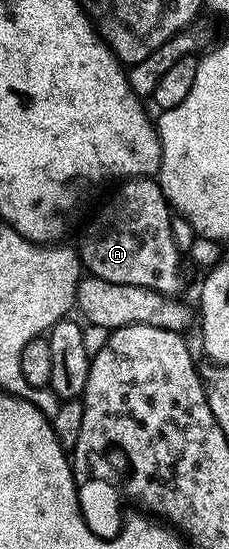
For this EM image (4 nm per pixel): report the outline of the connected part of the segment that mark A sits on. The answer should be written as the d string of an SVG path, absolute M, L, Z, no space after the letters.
M153 177L127 178L94 218L80 245L83 267L93 277L112 284L152 288L161 294L181 295L182 258L170 223L172 207Z

